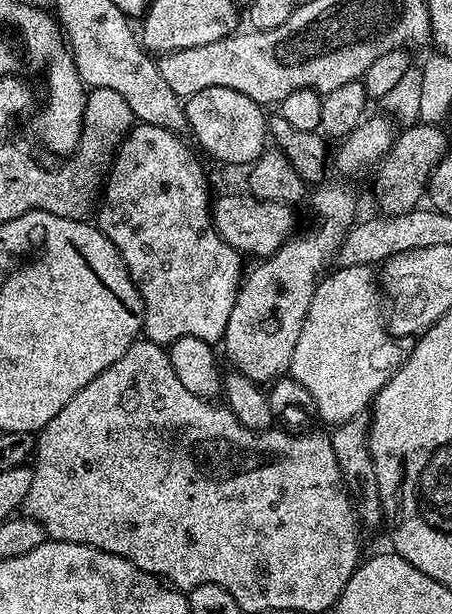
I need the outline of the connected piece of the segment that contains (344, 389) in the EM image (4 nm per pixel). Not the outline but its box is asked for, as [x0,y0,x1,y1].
[289,265,401,427]

